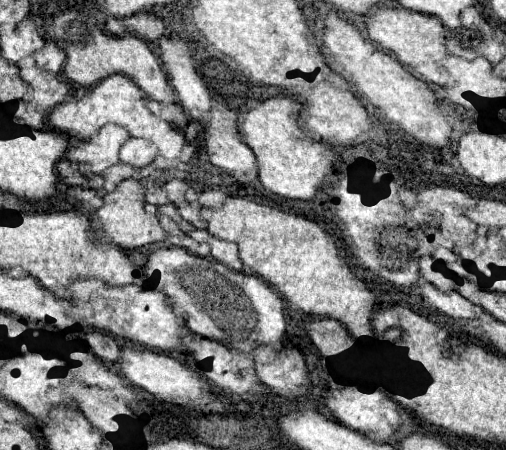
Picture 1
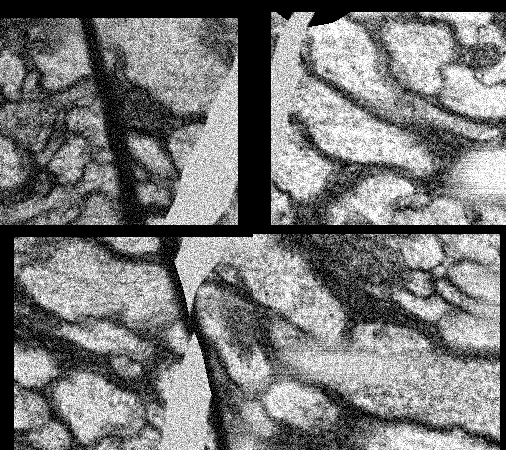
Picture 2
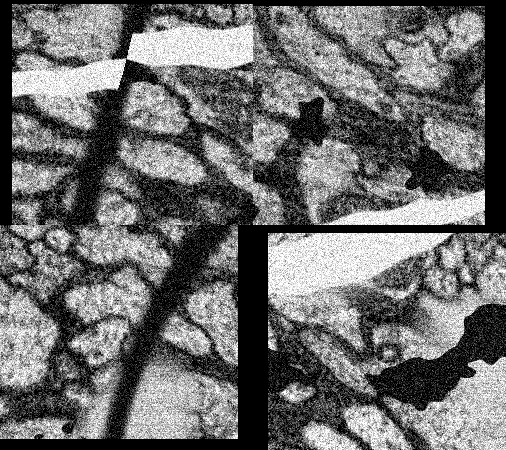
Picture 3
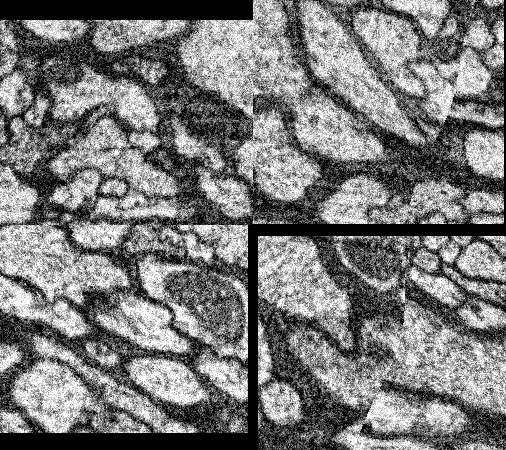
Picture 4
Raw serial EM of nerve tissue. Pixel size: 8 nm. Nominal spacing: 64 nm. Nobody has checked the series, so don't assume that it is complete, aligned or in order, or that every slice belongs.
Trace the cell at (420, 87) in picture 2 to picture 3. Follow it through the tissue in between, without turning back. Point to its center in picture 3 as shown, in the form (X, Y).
(360, 24)

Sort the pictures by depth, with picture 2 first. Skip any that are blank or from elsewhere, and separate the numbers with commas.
2, 4, 3, 1

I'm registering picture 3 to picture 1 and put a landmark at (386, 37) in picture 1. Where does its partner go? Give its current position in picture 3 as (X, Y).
(334, 23)

